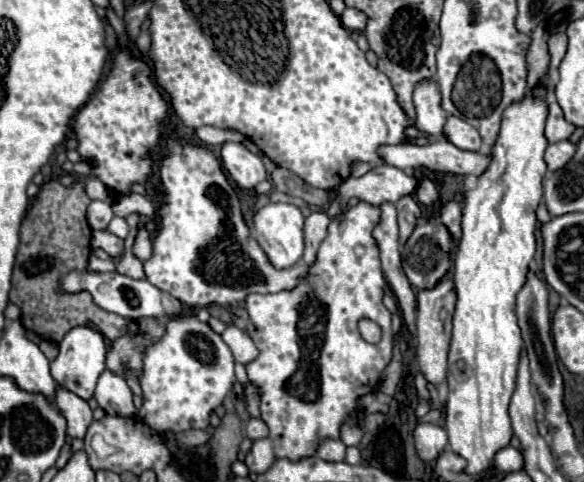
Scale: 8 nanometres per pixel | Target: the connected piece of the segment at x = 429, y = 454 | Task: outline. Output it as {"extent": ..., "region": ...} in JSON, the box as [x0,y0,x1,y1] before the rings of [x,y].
{"extent":[415,424,447,462],"region":[[[417,424],[415,428],[415,448],[421,460],[433,462],[447,446],[447,432],[437,424]]]}

